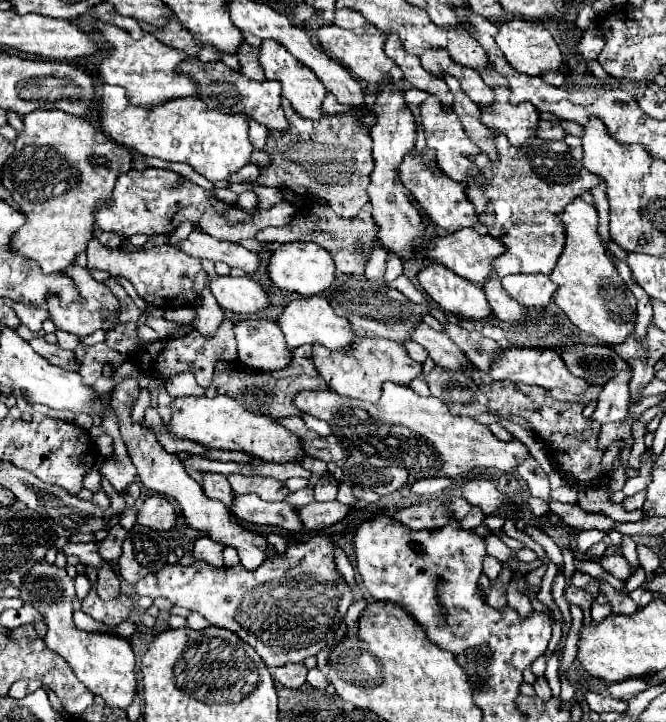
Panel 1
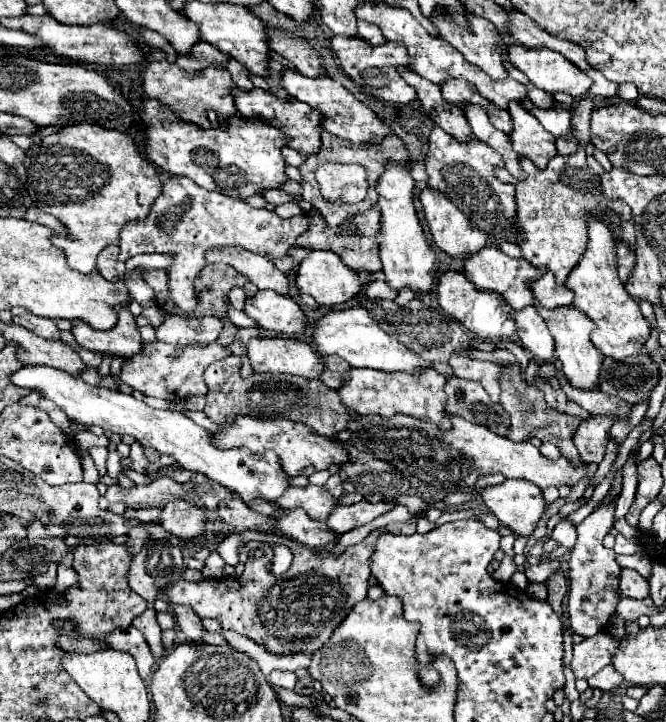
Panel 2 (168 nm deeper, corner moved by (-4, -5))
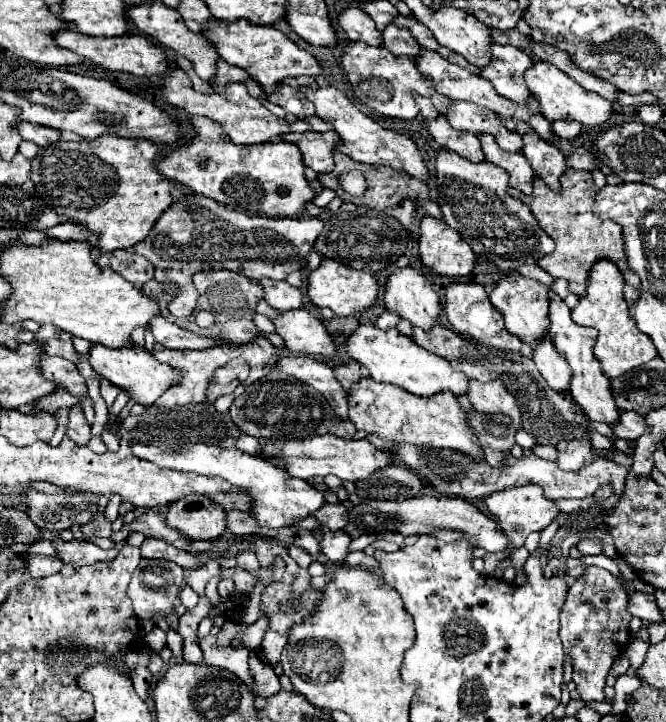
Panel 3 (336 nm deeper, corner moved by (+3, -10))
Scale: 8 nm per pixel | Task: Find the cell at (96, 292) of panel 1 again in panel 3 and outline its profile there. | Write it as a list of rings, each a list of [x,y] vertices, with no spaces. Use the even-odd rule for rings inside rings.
[[[95,344],[89,354],[91,354],[91,366],[93,366],[93,370],[99,376],[107,378],[113,386],[117,386],[123,392],[127,392],[129,398],[133,398],[141,406],[151,406],[165,390],[169,390],[171,386],[175,386],[175,384],[181,382],[179,370],[171,368],[169,364],[157,362],[147,350],[137,348],[135,344],[123,346],[121,350],[111,350],[107,346]]]

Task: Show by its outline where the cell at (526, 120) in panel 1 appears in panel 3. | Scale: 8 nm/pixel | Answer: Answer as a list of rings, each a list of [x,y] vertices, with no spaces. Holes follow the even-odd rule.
[[[525,122],[519,124],[517,132],[523,136],[523,142],[525,142],[525,146],[523,146],[525,158],[531,162],[531,166],[535,166],[535,172],[539,174],[539,178],[553,192],[559,192],[561,190],[559,178],[567,170],[563,152],[557,150],[553,144],[547,144],[543,138],[539,138],[535,134],[535,130]]]

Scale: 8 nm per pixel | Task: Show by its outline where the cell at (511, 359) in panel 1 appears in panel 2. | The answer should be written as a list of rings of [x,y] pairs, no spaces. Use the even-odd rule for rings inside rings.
[[[558,373],[556,379],[558,379],[558,385],[564,391],[564,395],[570,401],[584,407],[592,415],[614,413],[618,419],[622,419],[622,417],[626,417],[626,413],[630,409],[630,405],[626,401],[622,401],[618,397],[610,397],[606,393],[600,393],[598,389],[578,389],[578,387],[574,387],[562,373]]]

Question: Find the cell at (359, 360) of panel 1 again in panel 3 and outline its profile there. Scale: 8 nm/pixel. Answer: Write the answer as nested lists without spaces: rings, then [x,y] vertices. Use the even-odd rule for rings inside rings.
[[[361,378],[361,382],[353,384],[353,388],[349,390],[349,420],[357,430],[365,430],[369,434],[375,432],[381,440],[387,442],[407,442],[427,452],[461,452],[465,456],[471,456],[473,460],[485,458],[475,430],[469,426],[467,414],[461,410],[453,394],[415,398],[415,394],[407,394],[407,390],[403,388],[379,384],[373,378]]]

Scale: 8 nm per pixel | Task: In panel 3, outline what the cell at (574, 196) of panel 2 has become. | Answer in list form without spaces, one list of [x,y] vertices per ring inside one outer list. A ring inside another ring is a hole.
[[[567,168],[567,172],[561,178],[561,186],[563,186],[563,192],[555,194],[541,178],[537,178],[533,196],[525,196],[511,188],[511,196],[517,196],[527,206],[531,206],[539,224],[543,224],[543,230],[547,230],[547,234],[551,234],[551,238],[557,244],[557,252],[541,258],[539,266],[545,272],[549,272],[553,278],[569,280],[571,292],[583,296],[587,290],[587,278],[589,278],[591,266],[605,258],[605,260],[611,260],[621,270],[629,286],[635,286],[639,290],[641,286],[639,276],[635,276],[627,264],[621,226],[613,220],[601,220],[599,216],[593,214],[593,202],[595,202],[595,196],[599,194],[599,188],[593,184],[591,172]]]

